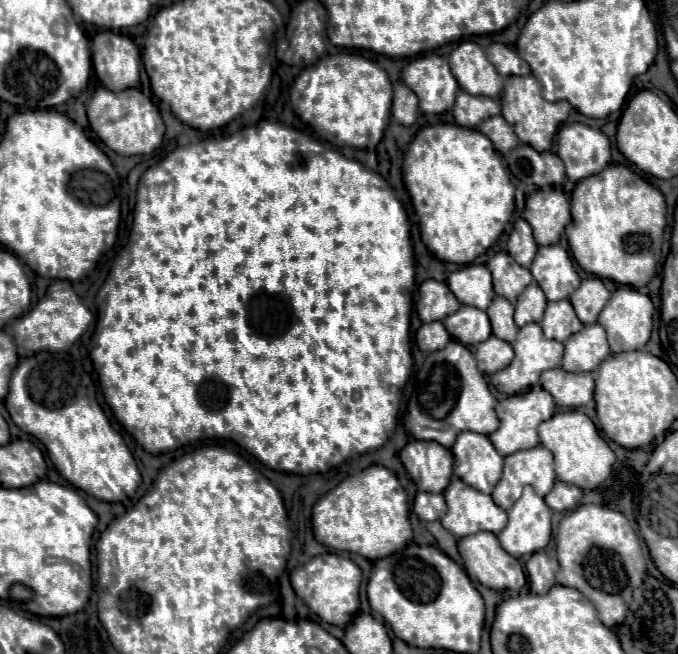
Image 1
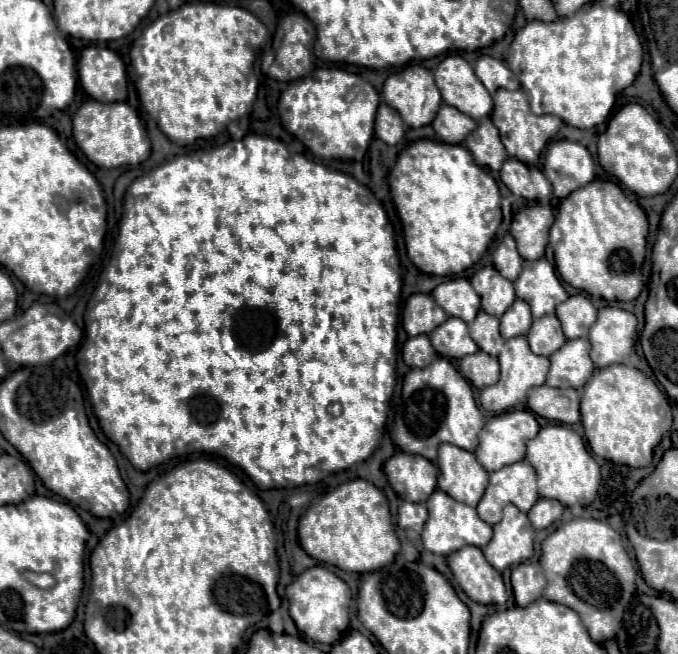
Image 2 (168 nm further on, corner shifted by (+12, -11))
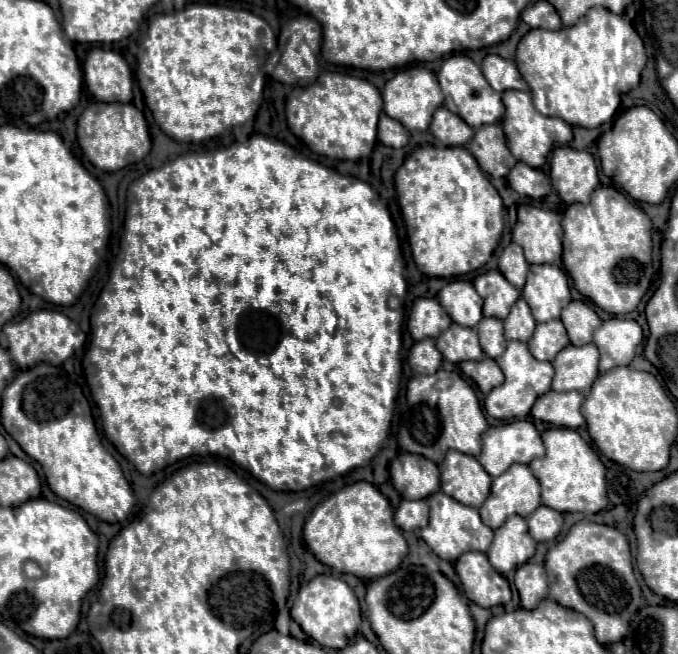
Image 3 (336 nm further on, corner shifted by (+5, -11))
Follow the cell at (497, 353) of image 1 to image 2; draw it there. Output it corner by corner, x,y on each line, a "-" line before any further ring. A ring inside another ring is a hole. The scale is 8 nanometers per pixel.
480,350
476,354
472,354
472,356
464,356
458,362
458,370
476,388
492,386
500,378
498,360
494,356
488,356
486,352
480,352

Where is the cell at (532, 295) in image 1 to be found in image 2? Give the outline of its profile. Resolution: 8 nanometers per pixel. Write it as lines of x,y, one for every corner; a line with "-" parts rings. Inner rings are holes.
516,300
508,312
500,318
500,334
502,338
514,338
514,336
526,336
528,328
532,326
532,314
528,304
524,300

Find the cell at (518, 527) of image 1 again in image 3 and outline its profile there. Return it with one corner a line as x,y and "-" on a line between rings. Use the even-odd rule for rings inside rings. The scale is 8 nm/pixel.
509,516
501,528
495,530
495,540
487,552
491,566
499,574
525,564
535,556
537,542
527,532
527,520
523,516

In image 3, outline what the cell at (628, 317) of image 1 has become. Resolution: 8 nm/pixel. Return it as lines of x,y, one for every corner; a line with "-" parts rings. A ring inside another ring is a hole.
631,318
605,320
595,330
595,336
593,336
593,342
601,354
599,370
607,372
615,366
631,364
641,340
643,340
643,330
635,320

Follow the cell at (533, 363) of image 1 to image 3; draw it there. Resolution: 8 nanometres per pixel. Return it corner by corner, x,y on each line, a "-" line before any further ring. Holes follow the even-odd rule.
513,340
507,344
507,350
503,356
497,358
497,364
501,366
505,374
505,382
497,388
493,388
485,398
485,410
499,420
507,418
525,418
529,416
529,410
533,402
551,390
553,380
553,366
549,360
535,360
527,348
527,344
519,344
519,340

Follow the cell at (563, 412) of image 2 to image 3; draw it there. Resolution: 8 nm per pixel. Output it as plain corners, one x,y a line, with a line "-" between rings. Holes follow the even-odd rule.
549,390
547,394
539,396
539,400
531,408
531,416
555,426
577,428
585,422
581,416
583,394
581,392
555,392

